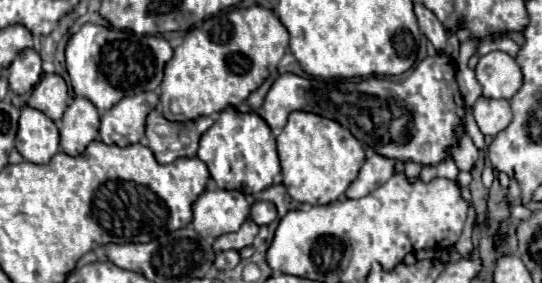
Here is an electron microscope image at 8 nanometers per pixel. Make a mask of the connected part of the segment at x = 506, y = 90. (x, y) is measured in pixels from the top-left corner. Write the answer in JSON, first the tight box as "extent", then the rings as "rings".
{"extent":[475,50,521,100],"rings":[[[499,50],[481,56],[475,74],[487,98],[511,100],[521,88],[521,68],[517,60]]]}

